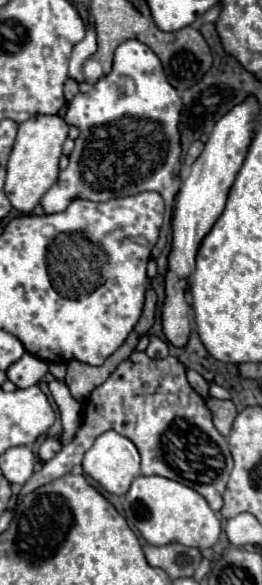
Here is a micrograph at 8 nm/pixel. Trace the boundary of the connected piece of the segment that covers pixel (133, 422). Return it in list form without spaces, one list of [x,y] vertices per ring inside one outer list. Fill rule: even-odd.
[[[134,352],[110,374],[102,386],[92,392],[86,402],[84,418],[86,420],[78,428],[76,438],[64,446],[54,460],[46,462],[38,472],[34,472],[22,486],[16,504],[22,502],[22,496],[68,474],[82,462],[84,452],[100,434],[114,430],[132,440],[138,448],[144,476],[158,474],[186,484],[202,494],[212,510],[218,512],[222,508],[222,494],[232,472],[232,456],[226,438],[212,424],[204,398],[190,388],[184,376],[184,366],[176,358],[168,356],[162,360],[152,360],[144,352]]]

